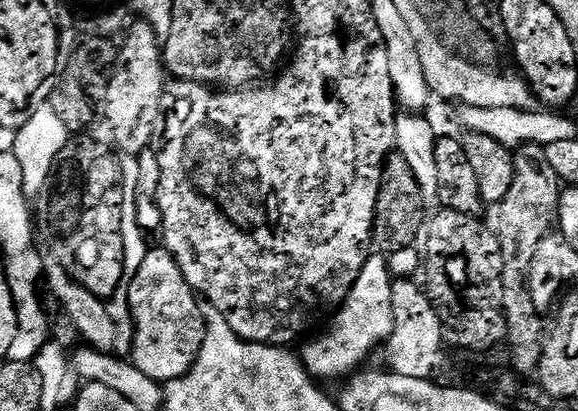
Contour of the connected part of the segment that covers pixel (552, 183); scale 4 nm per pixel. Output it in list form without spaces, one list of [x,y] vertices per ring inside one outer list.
[[[524,144],[514,152],[514,181],[512,190],[508,190],[508,198],[497,205],[498,228],[496,235],[502,242],[502,256],[510,256],[510,268],[516,268],[529,273],[530,263],[536,254],[540,242],[550,235],[558,219],[560,201],[560,181],[556,170],[552,170],[552,162],[548,162],[546,148],[541,144]]]

